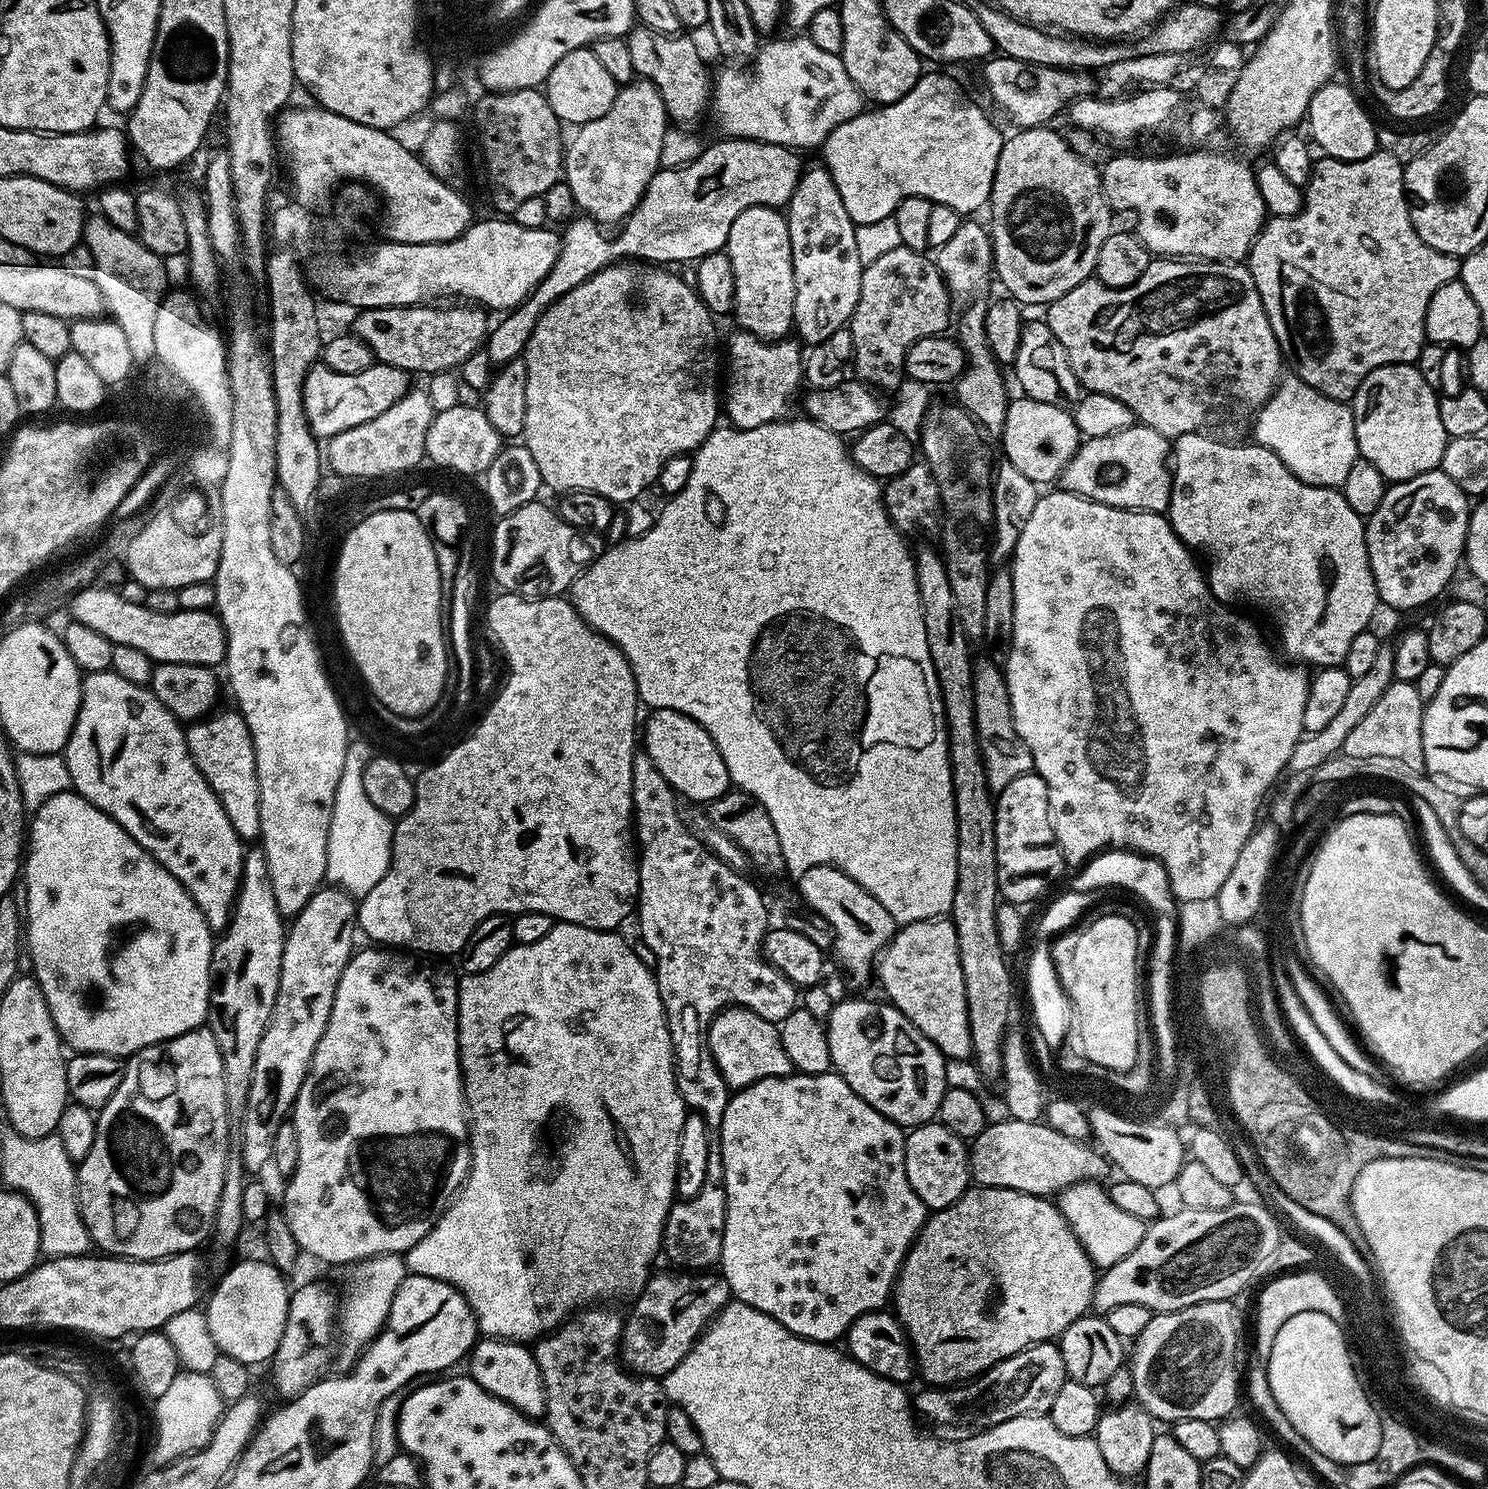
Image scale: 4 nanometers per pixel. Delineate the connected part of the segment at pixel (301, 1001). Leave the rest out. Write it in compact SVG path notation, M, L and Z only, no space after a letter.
M335 886L320 887L312 895L310 902L306 902L306 906L302 906L302 910L291 921L290 927L287 929L284 938L278 998L274 1002L274 1010L270 1014L266 1034L262 1034L262 1042L258 1042L258 1058L254 1058L254 1074L246 1086L248 1097L244 1100L244 1113L240 1116L238 1155L249 1173L260 1174L256 1172L260 1172L264 1167L269 1167L272 1164L274 1134L278 1134L278 1126L286 1123L293 1104L300 1099L302 1082L312 1064L312 1055L326 1030L330 1010L334 1006L338 978L342 978L342 970L346 970L348 961L354 955L352 939L355 936L358 936L357 901L351 894Z

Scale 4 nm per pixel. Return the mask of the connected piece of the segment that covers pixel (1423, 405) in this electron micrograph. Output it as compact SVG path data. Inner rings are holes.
M1391 364L1374 370L1360 384L1350 407L1354 418L1356 451L1365 460L1369 460L1385 478L1395 482L1409 480L1423 472L1435 472L1442 462L1442 454L1448 445L1449 436L1442 426L1442 414L1438 414L1437 389L1422 378L1419 367L1410 364Z

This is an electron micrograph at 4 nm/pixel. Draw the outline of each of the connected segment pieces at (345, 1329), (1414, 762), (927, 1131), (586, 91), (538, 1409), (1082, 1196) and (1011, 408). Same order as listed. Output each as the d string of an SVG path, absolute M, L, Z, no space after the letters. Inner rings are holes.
M400 1254L372 1256L368 1260L357 1260L347 1272L344 1296L342 1292L338 1300L338 1356L352 1362L384 1327L390 1302L394 1302L394 1294L398 1294L398 1286L404 1281L406 1265Z
M1396 680L1378 698L1374 710L1350 730L1342 749L1343 755L1358 758L1360 761L1377 758L1379 761L1392 760L1397 765L1404 765L1415 772L1424 772L1424 753L1422 746L1422 722L1426 703L1418 696L1415 683L1407 680Z
M939 1122L919 1125L907 1133L904 1141L906 1178L910 1178L910 1186L914 1190L914 1194L918 1194L918 1198L924 1203L925 1209L948 1208L954 1202L958 1202L958 1198L968 1191L970 1187L969 1151L969 1145L965 1141L958 1139L950 1130L946 1130L946 1126L942 1126Z
M587 47L566 54L566 58L562 58L562 62L558 62L554 70L550 70L542 85L542 91L550 102L550 110L554 110L561 122L565 125L579 126L586 122L594 122L594 118L602 118L602 114L610 110L618 86L614 78L610 78L610 74L602 67L602 62L594 58L591 47Z
M495 1338L477 1339L467 1357L467 1375L471 1376L482 1390L494 1394L502 1402L514 1406L523 1416L540 1418L544 1416L546 1406L546 1390L542 1382L540 1367L536 1361L536 1353L527 1343L515 1340L497 1340Z
M1083 1180L1063 1188L1058 1194L1058 1207L1066 1218L1068 1229L1076 1235L1097 1269L1103 1270L1114 1266L1114 1262L1122 1262L1122 1258L1131 1254L1144 1237L1145 1221L1134 1218L1134 1214L1126 1214L1126 1210L1119 1206L1114 1206L1103 1183Z
M1012 398L1008 402L1002 433L1002 439L1004 439L1003 459L1012 464L1014 470L1026 474L1026 478L1030 478L1037 486L1048 486L1044 484L1050 483L1051 480L1052 483L1059 481L1061 474L1064 472L1064 467L1071 462L1074 454L1081 446L1082 437L1076 425L1076 417L1068 408L1050 406L1050 402L1038 402L1027 398L1019 399Z

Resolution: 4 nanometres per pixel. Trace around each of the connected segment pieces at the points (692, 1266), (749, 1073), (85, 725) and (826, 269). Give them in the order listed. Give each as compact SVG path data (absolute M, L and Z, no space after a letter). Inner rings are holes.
M719 1145L710 1148L706 1181L699 1193L688 1201L675 1203L668 1212L662 1248L665 1255L668 1254L669 1258L677 1263L675 1264L677 1267L700 1272L711 1269L719 1263L725 1232L725 1202L725 1180Z
M724 1008L712 1019L708 1027L708 1050L732 1090L766 1078L790 1076L794 1072L790 1057L782 1050L779 1027L766 1018L758 1018L749 1008Z
M112 671L89 672L80 686L80 709L74 730L62 753L70 770L72 788L102 810L139 842L194 898L208 927L219 934L232 918L232 905L240 891L245 841L234 830L222 802L198 770L176 715L152 693L151 687L126 682Z
M823 166L805 167L801 171L798 186L787 202L786 215L794 266L794 332L805 345L824 346L836 330L847 325L852 318L852 308L858 306L864 264L859 260L858 245L855 242L857 225L852 223L850 214L846 214L846 206L842 206L842 194L838 194L838 186L834 186L831 172Z

